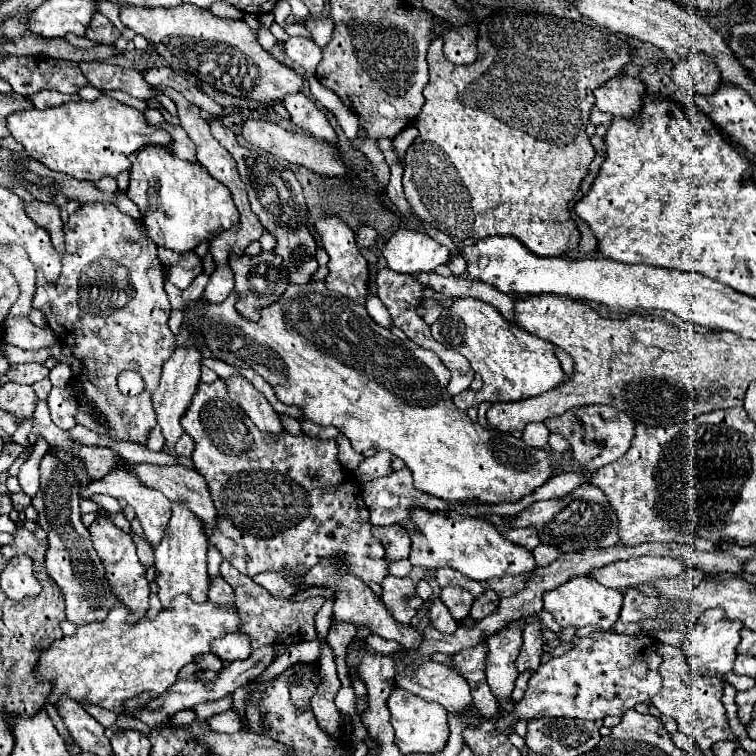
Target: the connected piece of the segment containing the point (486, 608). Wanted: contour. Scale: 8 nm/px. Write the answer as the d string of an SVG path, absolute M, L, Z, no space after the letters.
M487 588L487 590L473 602L473 608L471 608L471 614L469 614L469 616L473 616L475 620L481 620L481 618L485 618L485 616L491 616L493 612L497 612L499 600L501 600L501 598L499 598L491 588Z

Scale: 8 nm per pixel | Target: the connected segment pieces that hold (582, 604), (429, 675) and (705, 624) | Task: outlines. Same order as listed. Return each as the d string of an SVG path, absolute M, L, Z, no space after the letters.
M575 576L573 580L557 586L555 590L545 592L543 596L543 608L549 614L553 614L553 618L561 628L567 628L567 626L583 628L593 624L593 626L611 630L613 624L619 620L621 604L623 604L623 594L617 588L607 588L591 576Z
M425 660L415 670L405 670L401 662L397 662L397 666L397 684L423 700L443 704L449 714L463 712L471 706L469 684L459 672L447 668L445 664Z
M713 608L713 610L705 610L701 614L701 618L691 626L689 634L685 636L683 642L683 652L687 656L687 662L691 666L691 670L715 670L721 674L731 672L733 662L735 662L735 648L739 644L739 630L741 630L741 620L729 620L725 618L725 610L723 608Z

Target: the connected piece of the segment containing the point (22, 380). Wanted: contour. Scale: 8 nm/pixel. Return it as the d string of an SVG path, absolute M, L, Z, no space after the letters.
M19 364L15 370L7 370L5 374L9 380L19 384L33 384L37 380L49 378L49 368L43 364Z

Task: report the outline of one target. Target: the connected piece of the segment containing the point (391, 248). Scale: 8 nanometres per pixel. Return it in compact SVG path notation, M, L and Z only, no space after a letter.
M399 228L383 246L383 258L393 272L431 272L449 258L449 248L433 236L409 228Z

